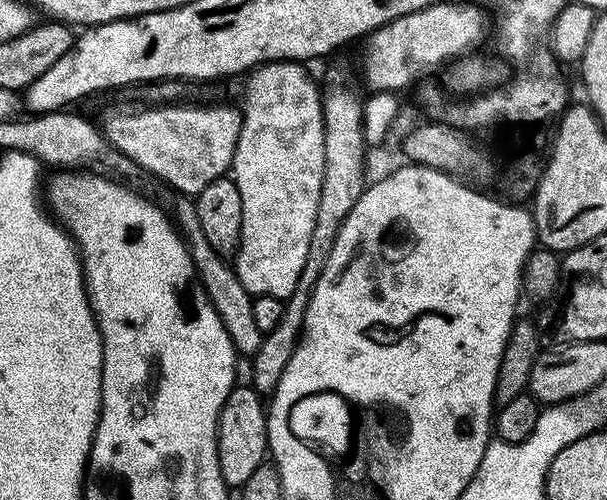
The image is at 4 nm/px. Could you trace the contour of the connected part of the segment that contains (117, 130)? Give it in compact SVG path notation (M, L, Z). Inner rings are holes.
M168 103L168 104L152 104L150 107L141 107L143 109L115 109L108 115L104 121L101 121L103 136L106 137L108 143L122 151L126 157L133 159L135 164L143 168L144 173L152 178L161 180L167 184L176 193L185 193L188 195L197 195L201 191L205 191L205 187L209 187L209 183L213 183L213 179L224 176L230 170L233 163L233 155L237 147L237 139L241 135L241 127L243 126L243 114L238 108L234 109L231 105L187 105L188 103Z

